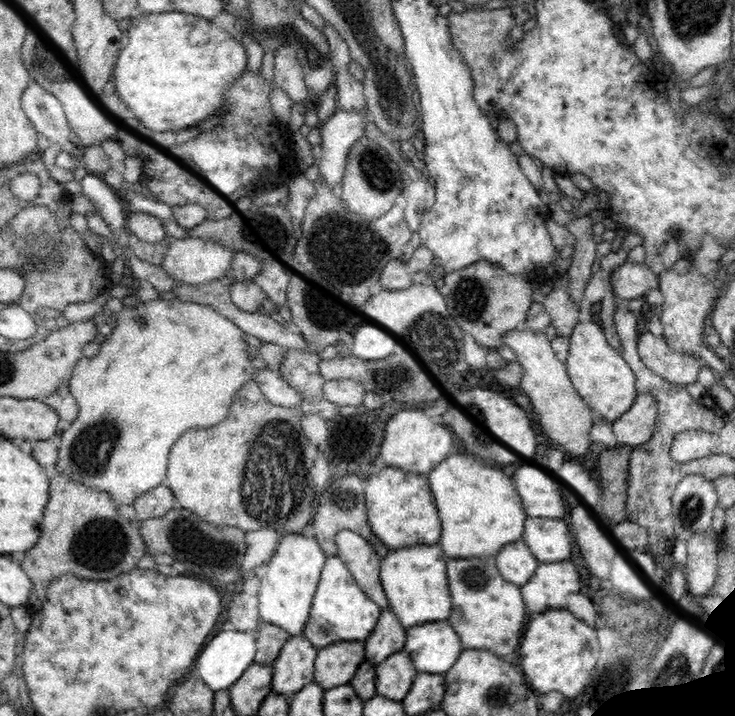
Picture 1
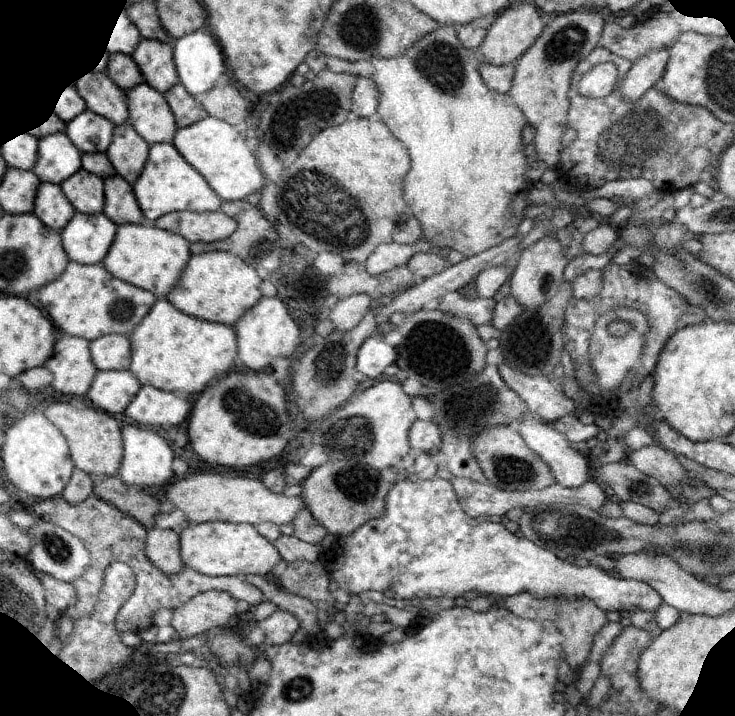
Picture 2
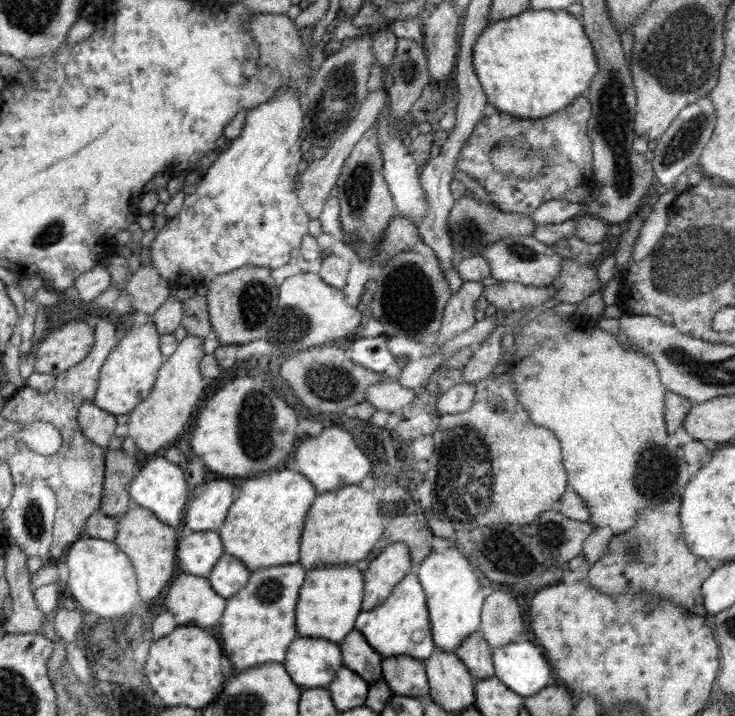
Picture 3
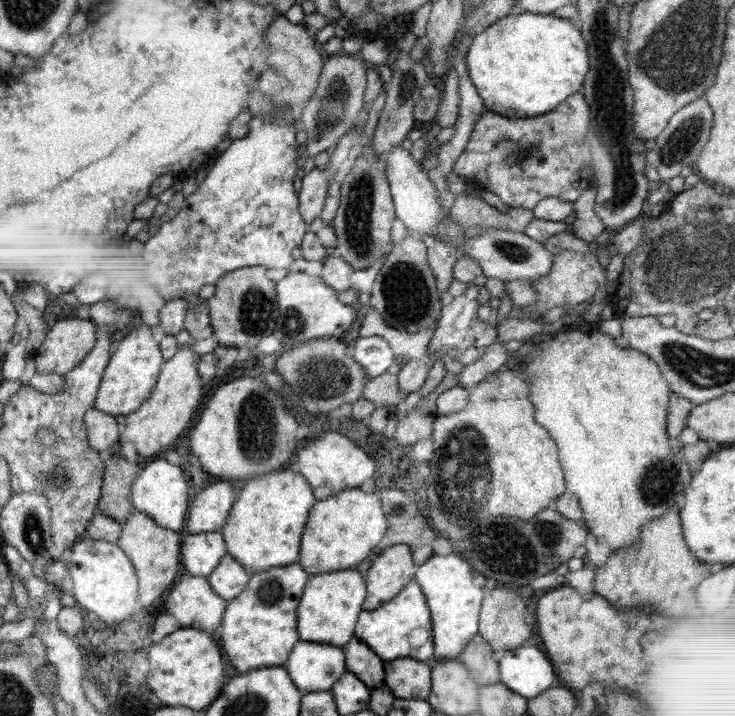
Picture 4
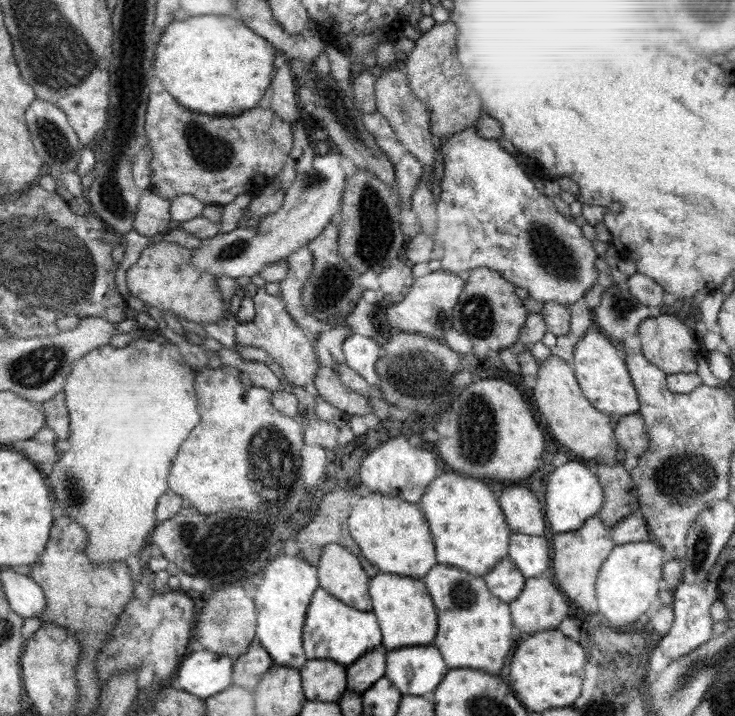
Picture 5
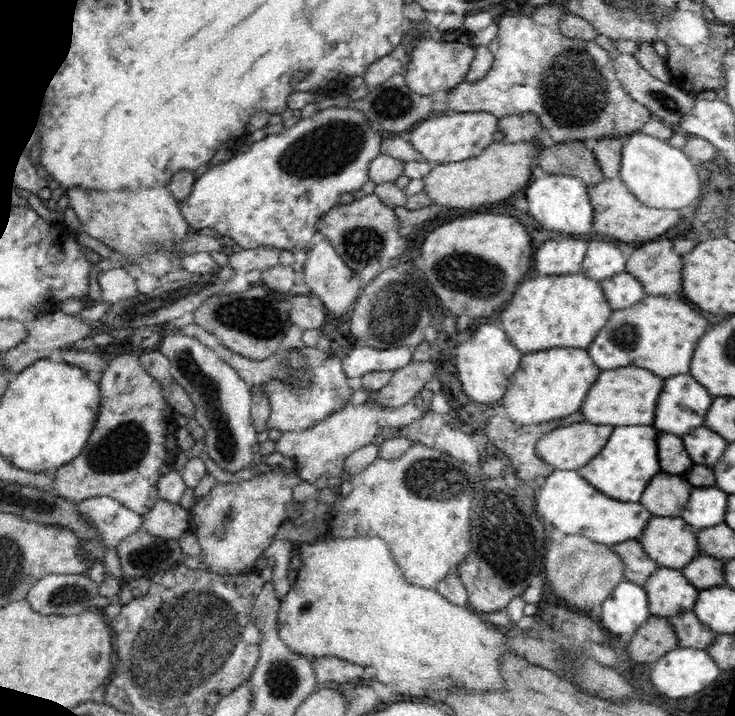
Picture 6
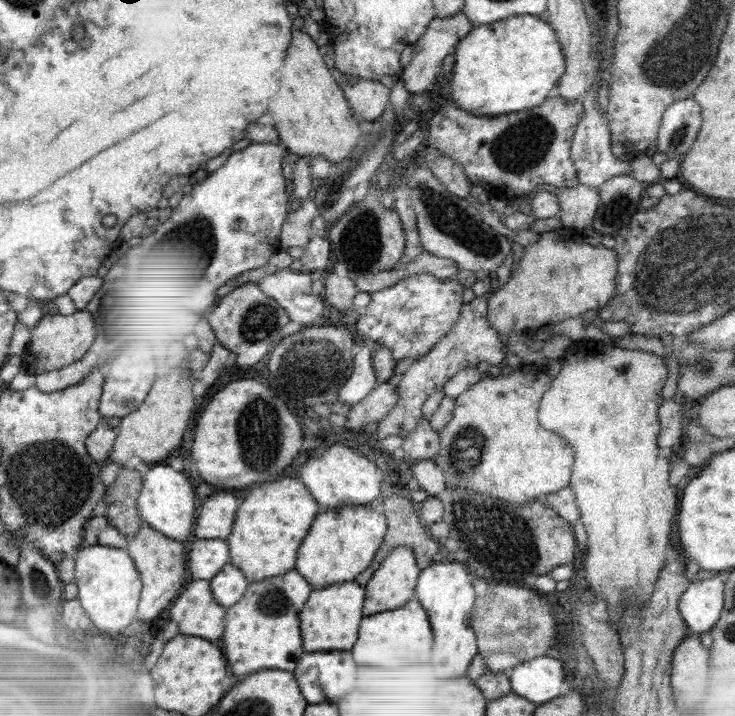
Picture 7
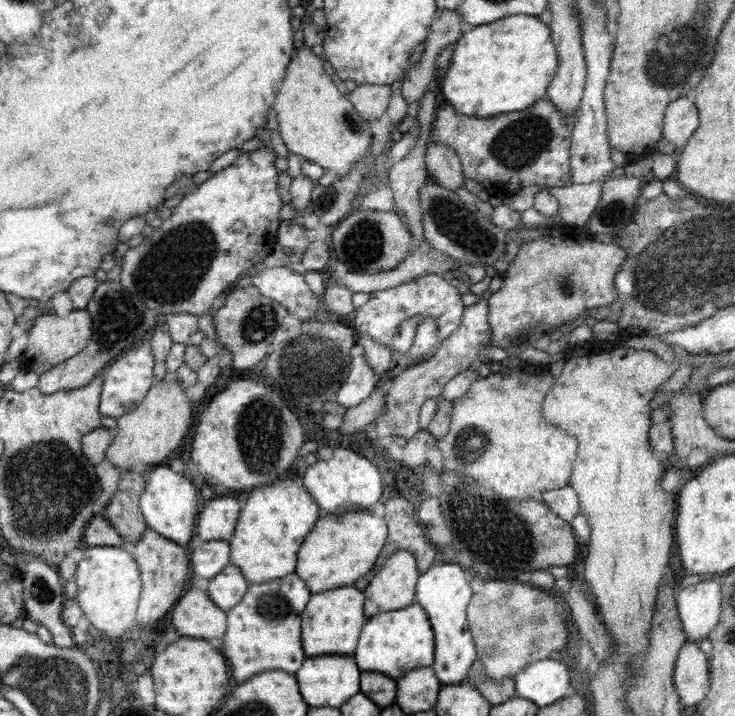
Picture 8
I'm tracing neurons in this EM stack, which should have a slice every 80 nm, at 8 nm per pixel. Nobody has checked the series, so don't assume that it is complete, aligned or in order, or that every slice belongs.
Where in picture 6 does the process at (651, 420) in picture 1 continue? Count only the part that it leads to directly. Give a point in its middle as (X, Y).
(519, 128)

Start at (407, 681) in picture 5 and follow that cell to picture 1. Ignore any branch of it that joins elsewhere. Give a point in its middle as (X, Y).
(434, 646)

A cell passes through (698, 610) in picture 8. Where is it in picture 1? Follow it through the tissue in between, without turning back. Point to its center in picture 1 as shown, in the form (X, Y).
(3, 579)

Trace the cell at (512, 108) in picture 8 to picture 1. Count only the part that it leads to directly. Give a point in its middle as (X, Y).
(175, 71)

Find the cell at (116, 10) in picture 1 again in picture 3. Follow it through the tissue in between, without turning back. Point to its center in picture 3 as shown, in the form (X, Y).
(626, 178)

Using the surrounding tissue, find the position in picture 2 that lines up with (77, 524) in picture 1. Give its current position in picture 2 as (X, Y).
(392, 22)

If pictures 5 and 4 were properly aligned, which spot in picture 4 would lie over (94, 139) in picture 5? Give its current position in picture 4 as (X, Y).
(640, 139)

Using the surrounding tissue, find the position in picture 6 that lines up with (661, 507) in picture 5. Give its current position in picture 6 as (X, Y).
(594, 119)

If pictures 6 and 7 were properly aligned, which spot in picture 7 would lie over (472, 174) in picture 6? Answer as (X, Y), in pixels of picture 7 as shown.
(160, 406)

